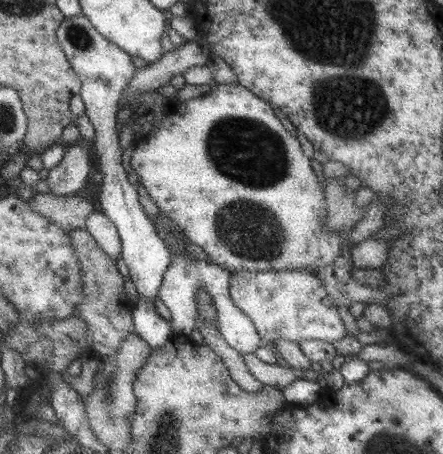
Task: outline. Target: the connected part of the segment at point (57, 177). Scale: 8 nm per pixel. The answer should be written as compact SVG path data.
M81 136L73 145L67 146L62 161L48 171L47 181L51 193L65 196L83 188L92 165L88 150L89 143Z

